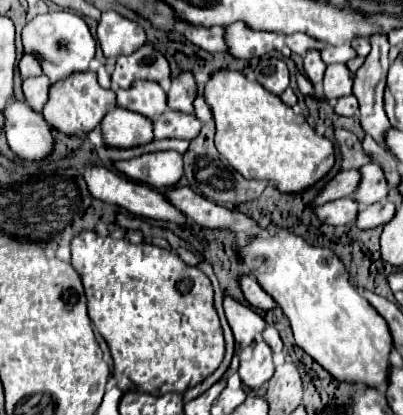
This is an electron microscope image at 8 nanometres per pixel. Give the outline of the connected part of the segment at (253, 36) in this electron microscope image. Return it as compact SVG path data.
M236 21L226 29L226 41L230 45L230 53L240 59L260 57L274 49L276 33L270 31L254 31L246 23Z

